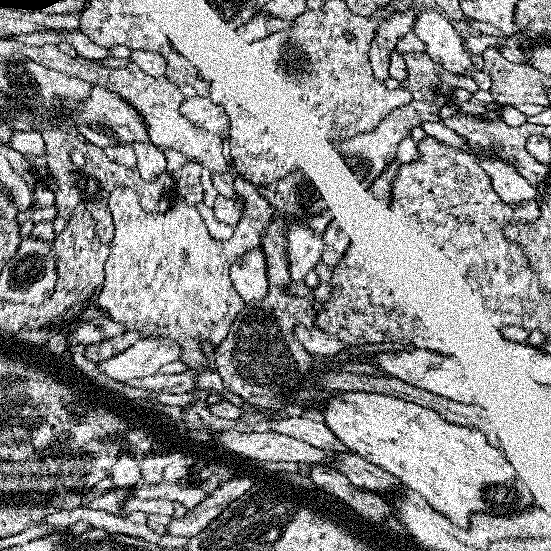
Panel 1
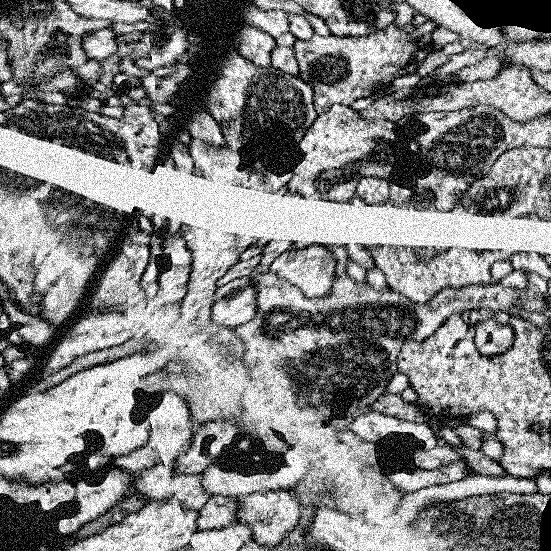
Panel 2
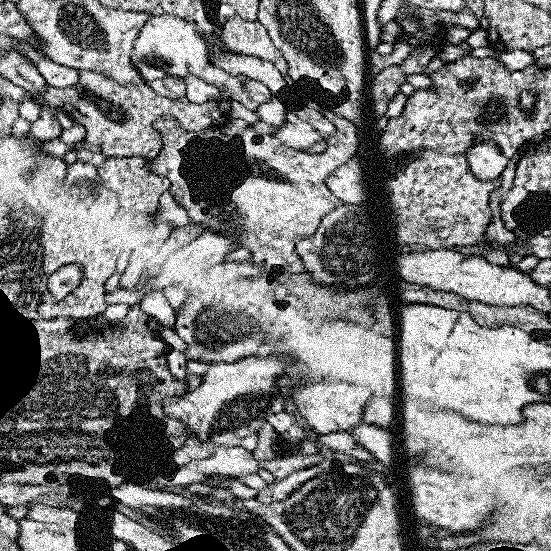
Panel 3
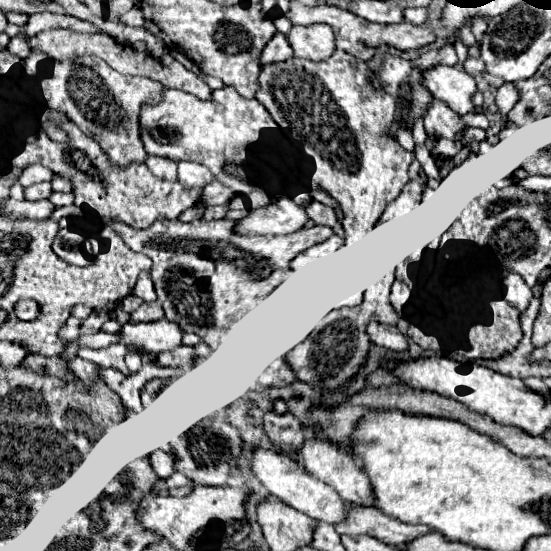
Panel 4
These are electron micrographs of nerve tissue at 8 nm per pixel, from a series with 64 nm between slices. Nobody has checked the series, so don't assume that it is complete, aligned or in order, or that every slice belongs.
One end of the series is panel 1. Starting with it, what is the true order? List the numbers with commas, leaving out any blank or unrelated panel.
1, 3, 4, 2

